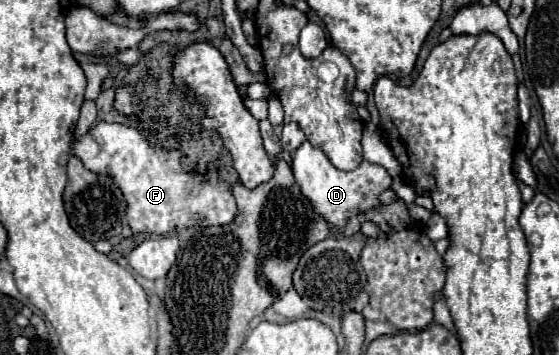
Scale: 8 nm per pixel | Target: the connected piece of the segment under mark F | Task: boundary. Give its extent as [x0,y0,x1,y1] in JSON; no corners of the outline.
[71,122,237,234]

